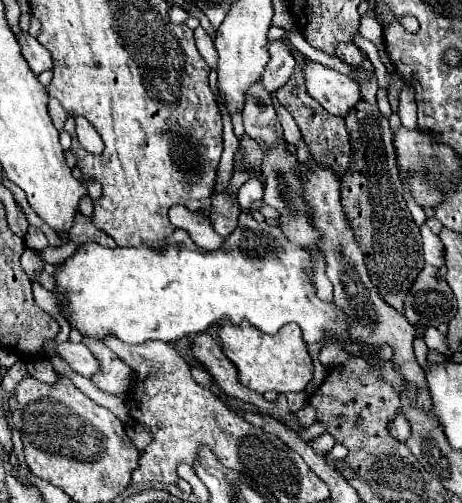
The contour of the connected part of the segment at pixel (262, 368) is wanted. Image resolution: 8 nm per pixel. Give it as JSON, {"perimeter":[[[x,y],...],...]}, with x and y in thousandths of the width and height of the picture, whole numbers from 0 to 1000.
{"perimeter":[[[496,640],[478,644],[470,656],[483,704],[509,724],[517,759],[561,783],[574,779],[600,779],[600,783],[626,783],[626,779],[652,779],[677,744],[677,720],[665,704],[665,688],[656,684],[652,656],[643,644],[621,644],[604,656],[604,664],[569,664],[552,656],[543,644],[526,640],[522,648],[504,648]]]}

